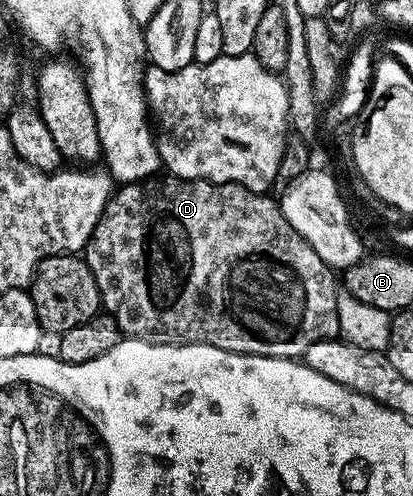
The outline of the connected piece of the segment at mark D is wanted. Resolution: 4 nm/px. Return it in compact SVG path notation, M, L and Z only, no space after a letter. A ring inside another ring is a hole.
M175 177L141 179L139 183L125 183L113 190L111 199L104 207L102 217L88 239L82 257L94 273L94 281L100 290L103 310L118 321L121 336L141 339L147 343L201 343L218 349L233 351L239 355L265 355L271 359L296 359L303 356L314 341L326 341L340 335L338 325L338 279L333 268L327 267L314 253L312 246L286 221L280 212L280 204L268 195L259 195L252 187L237 183L210 183L207 179L177 179Z

